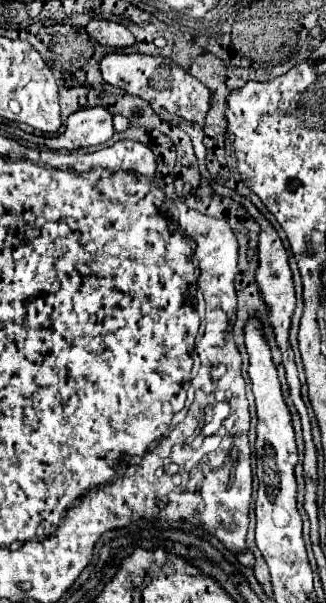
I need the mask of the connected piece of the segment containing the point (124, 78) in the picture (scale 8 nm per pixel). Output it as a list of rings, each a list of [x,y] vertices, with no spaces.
[[[108,54],[100,62],[100,70],[102,70],[104,82],[108,82],[110,86],[122,88],[124,92],[128,92],[132,96],[140,96],[154,108],[154,112],[160,112],[160,108],[162,108],[168,112],[168,116],[174,116],[174,122],[192,138],[200,170],[206,170],[206,166],[204,166],[206,148],[202,144],[202,138],[204,138],[202,126],[204,126],[204,116],[208,112],[210,90],[200,80],[196,80],[190,74],[186,74],[184,70],[180,70],[168,58],[142,56],[142,54]]]

